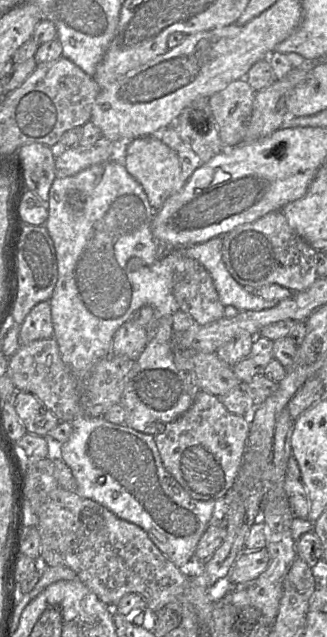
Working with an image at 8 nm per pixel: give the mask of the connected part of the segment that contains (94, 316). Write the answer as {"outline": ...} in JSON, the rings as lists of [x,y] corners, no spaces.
{"outline":[[[122,162],[95,164],[72,176],[55,177],[51,185],[45,226],[53,240],[58,264],[58,279],[49,299],[53,338],[58,343],[62,360],[77,379],[81,390],[95,364],[112,353],[115,332],[136,310],[145,305],[153,307],[153,326],[161,317],[172,315],[179,310],[172,292],[172,283],[174,269],[180,259],[194,259],[209,272],[219,300],[224,306],[234,306],[242,312],[265,310],[278,303],[277,300],[267,301],[253,294],[231,276],[222,259],[222,237],[186,248],[177,248],[178,250],[158,260],[155,256],[156,239],[152,233],[155,211],[140,183],[128,173]]]}

